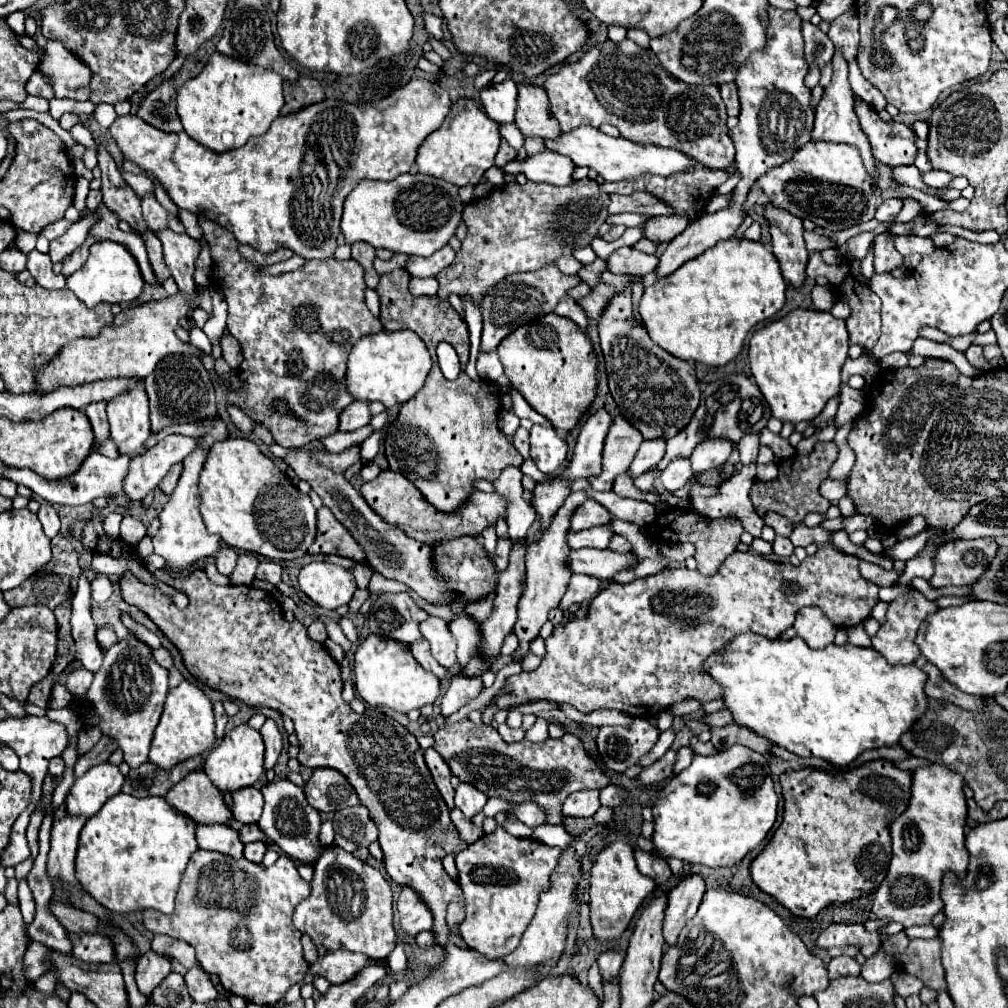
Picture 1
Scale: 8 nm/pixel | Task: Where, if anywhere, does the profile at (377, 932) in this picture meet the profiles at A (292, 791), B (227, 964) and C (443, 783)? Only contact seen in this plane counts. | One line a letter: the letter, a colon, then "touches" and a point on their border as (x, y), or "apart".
A: touches (319, 857)
B: touches (295, 908)
C: apart

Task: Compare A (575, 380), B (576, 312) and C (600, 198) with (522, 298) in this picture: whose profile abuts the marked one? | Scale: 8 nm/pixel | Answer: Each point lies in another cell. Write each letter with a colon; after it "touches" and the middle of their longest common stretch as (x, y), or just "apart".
A: touches (507, 335)
B: touches (558, 303)
C: touches (511, 274)

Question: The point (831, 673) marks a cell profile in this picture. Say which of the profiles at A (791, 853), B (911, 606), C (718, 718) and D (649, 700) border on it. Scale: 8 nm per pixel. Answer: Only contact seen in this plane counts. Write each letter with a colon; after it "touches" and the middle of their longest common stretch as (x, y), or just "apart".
A: touches (842, 770)
B: touches (887, 660)
C: touches (731, 713)
D: touches (724, 649)

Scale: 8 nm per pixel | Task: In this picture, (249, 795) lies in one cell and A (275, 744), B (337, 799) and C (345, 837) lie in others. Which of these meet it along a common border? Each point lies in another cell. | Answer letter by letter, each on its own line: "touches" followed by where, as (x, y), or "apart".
A: apart
B: apart
C: apart

